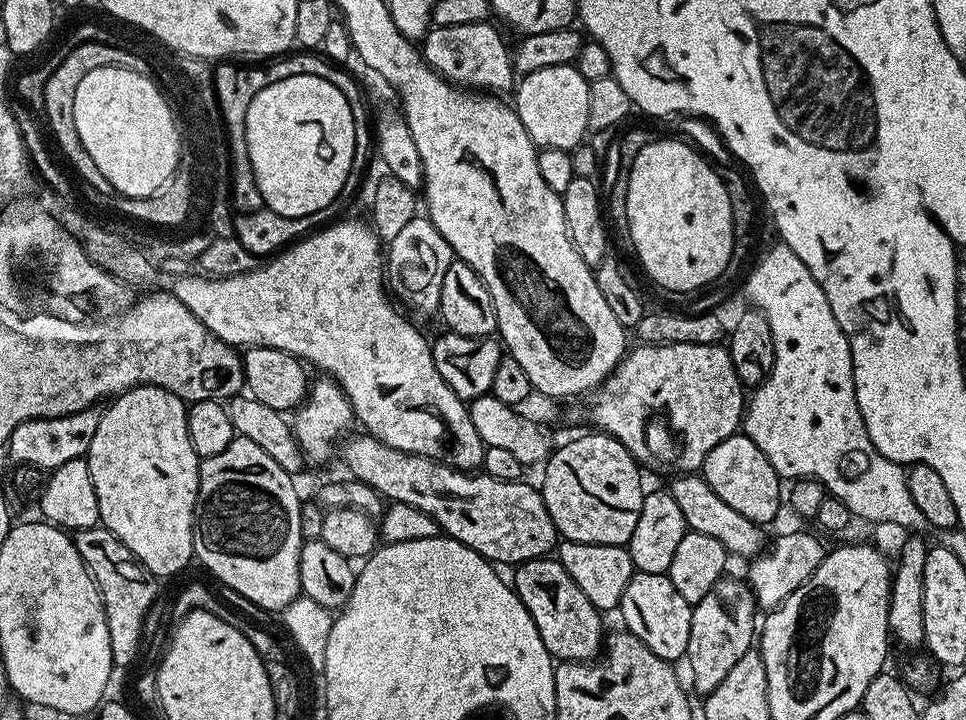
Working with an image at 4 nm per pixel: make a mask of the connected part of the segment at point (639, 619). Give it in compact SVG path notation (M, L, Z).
M636 572L630 578L630 582L622 594L618 615L624 619L623 627L632 635L637 636L655 656L669 662L676 662L676 659L679 656L681 659L688 650L692 609L693 605L688 604L686 598L682 598L682 594L678 594L678 590L674 590L674 582L670 582L670 578L665 573Z

